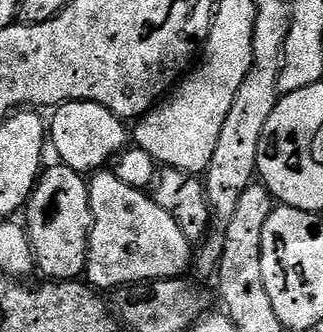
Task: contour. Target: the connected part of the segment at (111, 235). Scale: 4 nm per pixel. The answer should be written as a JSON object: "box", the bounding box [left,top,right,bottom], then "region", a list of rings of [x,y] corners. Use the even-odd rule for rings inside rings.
{"box":[85,172,193,292],"region":[[[99,172],[90,179],[87,199],[91,205],[91,235],[87,245],[85,281],[99,292],[111,292],[120,286],[155,282],[159,278],[178,278],[193,262],[193,246],[185,232],[177,228],[177,220],[155,203],[150,193],[125,184],[113,172]]]}

